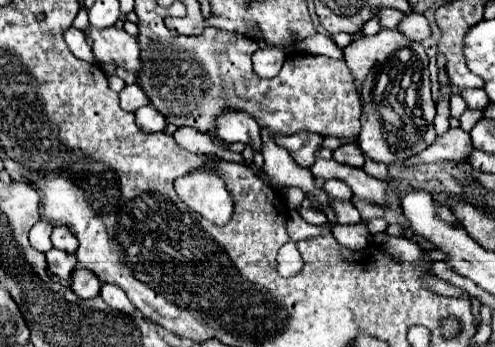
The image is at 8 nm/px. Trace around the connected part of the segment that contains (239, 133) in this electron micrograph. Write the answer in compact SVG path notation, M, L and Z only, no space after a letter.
M223 112L217 118L217 136L225 142L243 142L261 152L261 128L245 112Z

